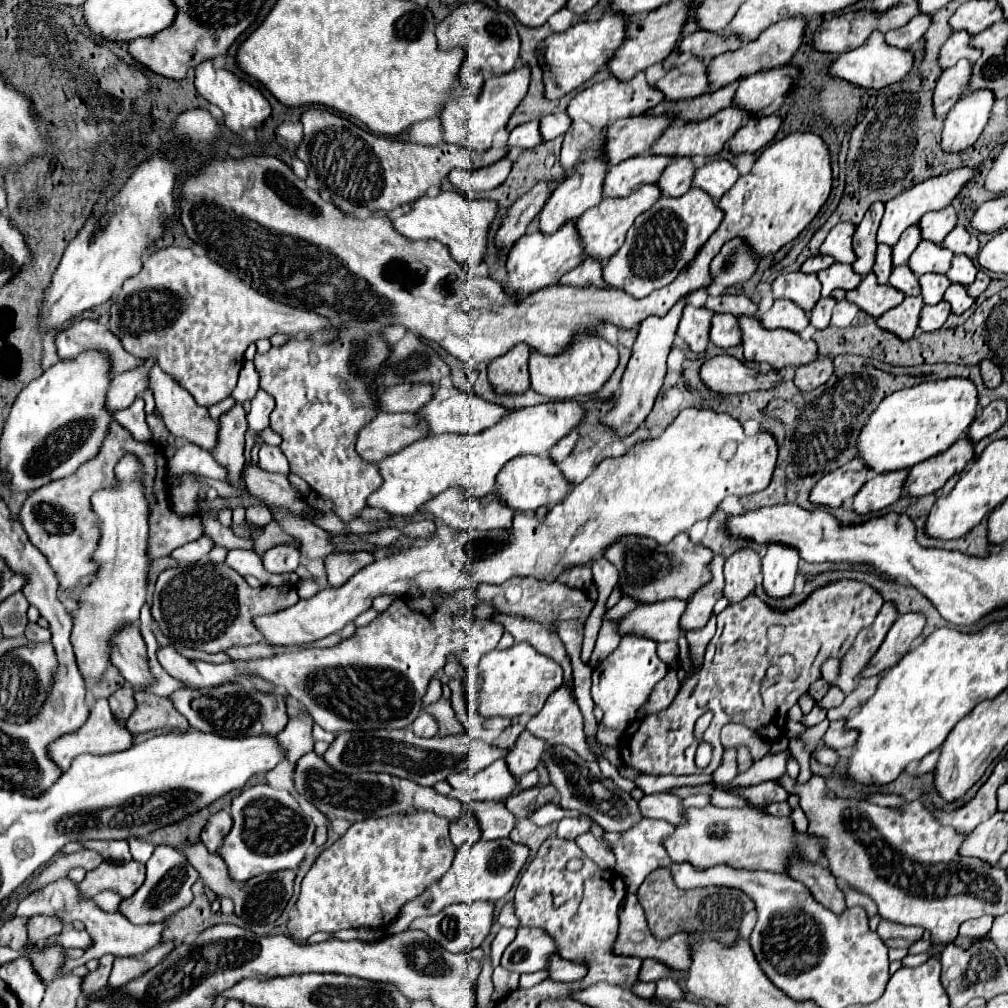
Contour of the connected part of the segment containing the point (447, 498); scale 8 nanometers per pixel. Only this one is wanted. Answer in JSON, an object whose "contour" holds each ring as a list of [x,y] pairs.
{"contour":[[[447,489],[435,499],[427,501],[417,515],[433,515],[441,525],[447,525],[455,531],[467,529],[507,529],[513,521],[513,511],[501,501],[481,505],[479,499],[463,499],[459,489]]]}

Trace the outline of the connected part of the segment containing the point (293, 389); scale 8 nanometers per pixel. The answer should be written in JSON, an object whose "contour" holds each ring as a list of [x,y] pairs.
{"contour":[[[347,323],[337,339],[327,345],[291,339],[283,347],[255,355],[259,387],[277,403],[269,423],[281,435],[279,449],[289,459],[291,471],[305,479],[315,493],[335,503],[335,513],[345,523],[367,507],[367,495],[383,483],[377,467],[355,453],[355,437],[359,427],[377,413],[375,391],[369,385],[387,355],[389,343],[377,333],[365,331],[361,323]]]}

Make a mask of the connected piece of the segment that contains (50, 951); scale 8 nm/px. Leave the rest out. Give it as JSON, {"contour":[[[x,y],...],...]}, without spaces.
{"contour":[[[47,947],[43,951],[33,951],[31,953],[31,963],[41,975],[45,983],[55,981],[59,975],[59,967],[63,965],[63,949],[61,947]]]}

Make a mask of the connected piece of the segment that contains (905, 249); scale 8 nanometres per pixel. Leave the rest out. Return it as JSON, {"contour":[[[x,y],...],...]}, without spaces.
{"contour":[[[911,225],[903,235],[901,239],[893,245],[893,251],[891,251],[891,261],[893,261],[893,267],[899,267],[899,265],[905,265],[909,255],[915,251],[915,247],[921,243],[921,233],[919,233],[919,227],[917,225]]]}

